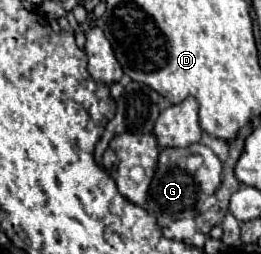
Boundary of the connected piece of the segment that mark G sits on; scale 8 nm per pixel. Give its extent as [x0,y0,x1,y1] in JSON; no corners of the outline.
[148,144,222,218]

